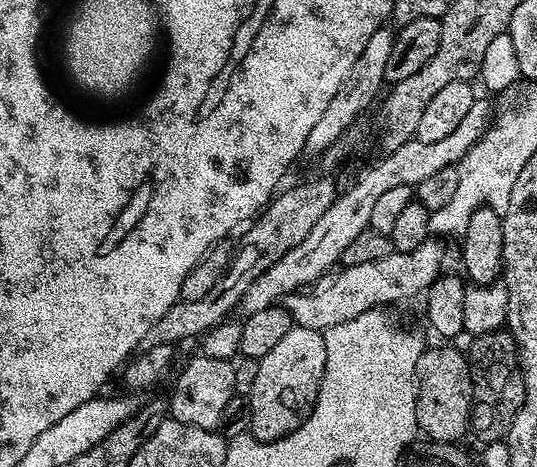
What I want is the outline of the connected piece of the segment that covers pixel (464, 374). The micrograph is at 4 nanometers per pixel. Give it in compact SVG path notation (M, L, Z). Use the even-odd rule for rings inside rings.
M452 345L426 346L417 362L417 426L426 440L434 443L457 443L470 430L469 414L473 412L473 386L467 355Z

